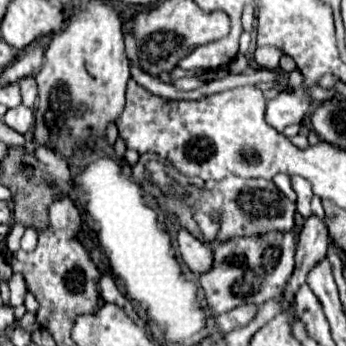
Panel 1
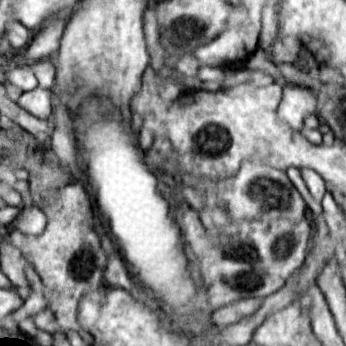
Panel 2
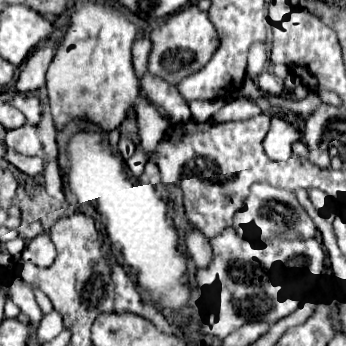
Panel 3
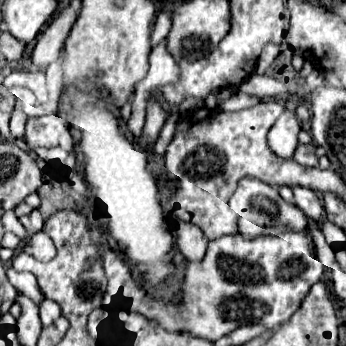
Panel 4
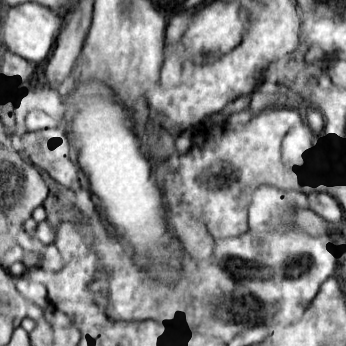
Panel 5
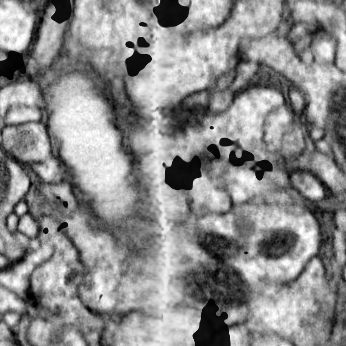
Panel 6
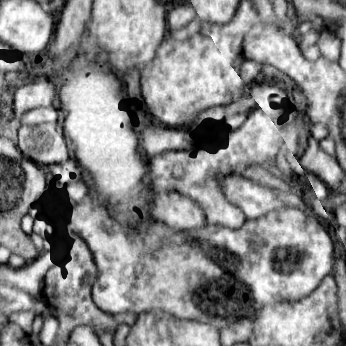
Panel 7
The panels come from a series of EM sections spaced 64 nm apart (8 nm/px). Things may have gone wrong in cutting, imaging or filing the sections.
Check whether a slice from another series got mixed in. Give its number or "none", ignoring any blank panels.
none

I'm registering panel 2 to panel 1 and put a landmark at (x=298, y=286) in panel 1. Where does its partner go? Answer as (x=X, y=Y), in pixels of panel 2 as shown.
(x=306, y=281)

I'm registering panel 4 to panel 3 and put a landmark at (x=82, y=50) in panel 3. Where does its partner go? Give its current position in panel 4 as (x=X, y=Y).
(x=95, y=32)

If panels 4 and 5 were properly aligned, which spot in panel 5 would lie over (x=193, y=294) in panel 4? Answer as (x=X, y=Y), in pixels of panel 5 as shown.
(x=203, y=298)

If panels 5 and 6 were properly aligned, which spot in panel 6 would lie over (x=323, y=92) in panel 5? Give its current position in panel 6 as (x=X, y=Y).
(x=305, y=70)

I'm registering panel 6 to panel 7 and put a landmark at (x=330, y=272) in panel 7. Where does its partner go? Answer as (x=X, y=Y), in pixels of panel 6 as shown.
(x=317, y=254)

